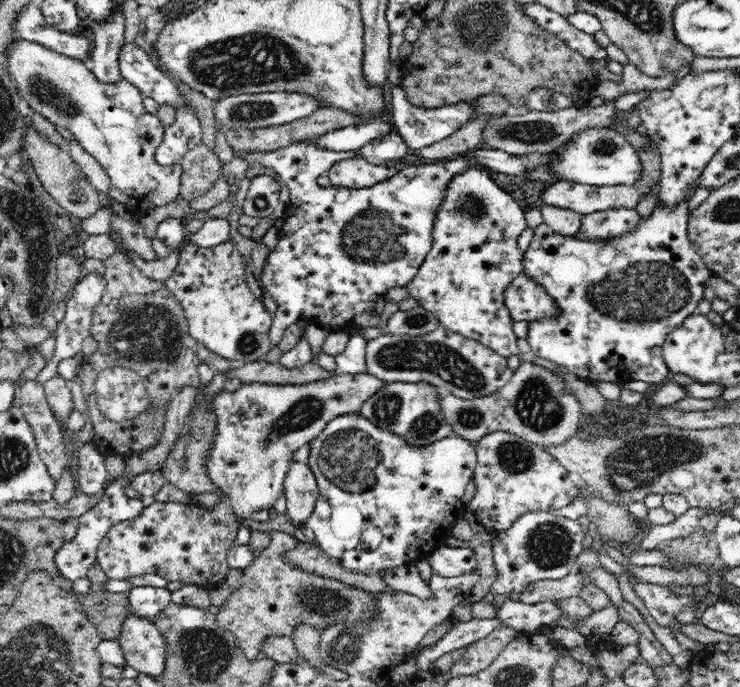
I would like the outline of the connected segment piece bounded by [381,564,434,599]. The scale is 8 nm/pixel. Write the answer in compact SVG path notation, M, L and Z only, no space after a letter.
M404 564L397 567L386 570L381 576L392 591L412 594L422 599L434 598L426 582L420 578L416 565Z

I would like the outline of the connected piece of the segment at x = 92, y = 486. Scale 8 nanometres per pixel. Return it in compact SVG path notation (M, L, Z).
M82 444L78 452L78 482L80 492L98 494L109 480L105 465L106 456L96 450L94 444Z

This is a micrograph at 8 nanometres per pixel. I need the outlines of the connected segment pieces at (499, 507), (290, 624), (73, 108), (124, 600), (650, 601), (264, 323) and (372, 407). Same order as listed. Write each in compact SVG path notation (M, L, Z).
M491 432L474 442L477 465L473 479L475 494L468 507L486 529L508 530L524 514L556 511L568 506L578 489L566 470L538 445L508 432Z
M273 532L271 536L270 545L243 570L243 586L234 590L230 599L219 607L217 614L217 621L224 630L233 634L248 660L259 662L268 637L290 637L292 631L302 623L322 631L337 622L351 624L364 617L375 617L375 599L378 596L347 583L295 568L285 562L285 554L295 550L300 539L284 532Z
M22 39L8 47L4 66L32 112L42 115L54 126L70 130L82 148L102 165L111 183L107 196L116 206L122 205L132 215L141 217L150 208L170 204L179 198L182 164L164 167L156 162L155 152L162 142L165 127L156 115L146 112L143 106L145 97L138 86L124 78L114 84L104 84L82 61Z
M104 590L86 593L86 604L82 611L96 625L101 639L118 640L128 606L129 597Z
M632 575L629 579L634 591L642 599L648 612L660 626L670 625L679 612L682 612L684 606L694 604L693 596L680 596L661 585L640 583Z
M228 240L222 242L222 244L217 244L216 246L211 246L210 248L204 248L198 245L195 245L192 242L189 242L179 254L178 263L171 274L170 277L164 280L165 287L176 297L176 300L180 302L182 309L184 309L185 318L188 323L189 333L192 335L192 338L196 339L198 342L204 344L204 346L213 353L216 353L224 359L230 360L242 360L244 358L247 361L254 362L258 360L263 360L268 351L273 346L269 334L271 331L271 324L273 321L273 314L268 312L265 308L262 300L260 301L255 295L254 292L248 287L246 283L246 262L244 261L244 256L236 249L236 245L232 241Z
M391 382L376 391L359 410L360 415L368 418L374 425L400 435L406 443L414 446L428 446L433 442L455 436L452 426L442 415L438 394L440 389L427 382Z

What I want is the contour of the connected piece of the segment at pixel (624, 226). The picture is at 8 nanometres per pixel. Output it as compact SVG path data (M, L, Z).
M616 208L586 214L581 218L580 230L575 234L580 240L608 240L632 232L641 216L636 209Z

